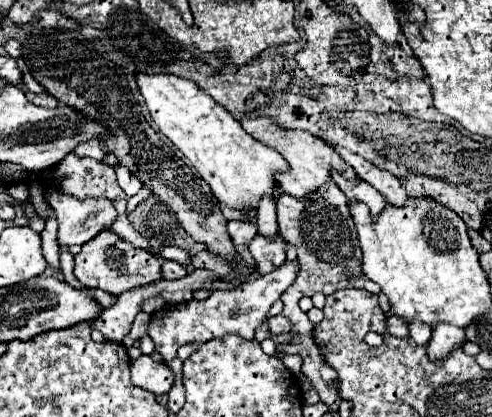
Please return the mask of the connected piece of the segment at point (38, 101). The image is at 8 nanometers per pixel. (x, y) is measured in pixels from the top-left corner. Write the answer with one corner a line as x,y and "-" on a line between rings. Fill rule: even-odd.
31,91
25,93
27,99
33,103
33,105
39,105
39,107
57,107
59,101
55,97
49,97
49,93
41,93
41,95
35,95

